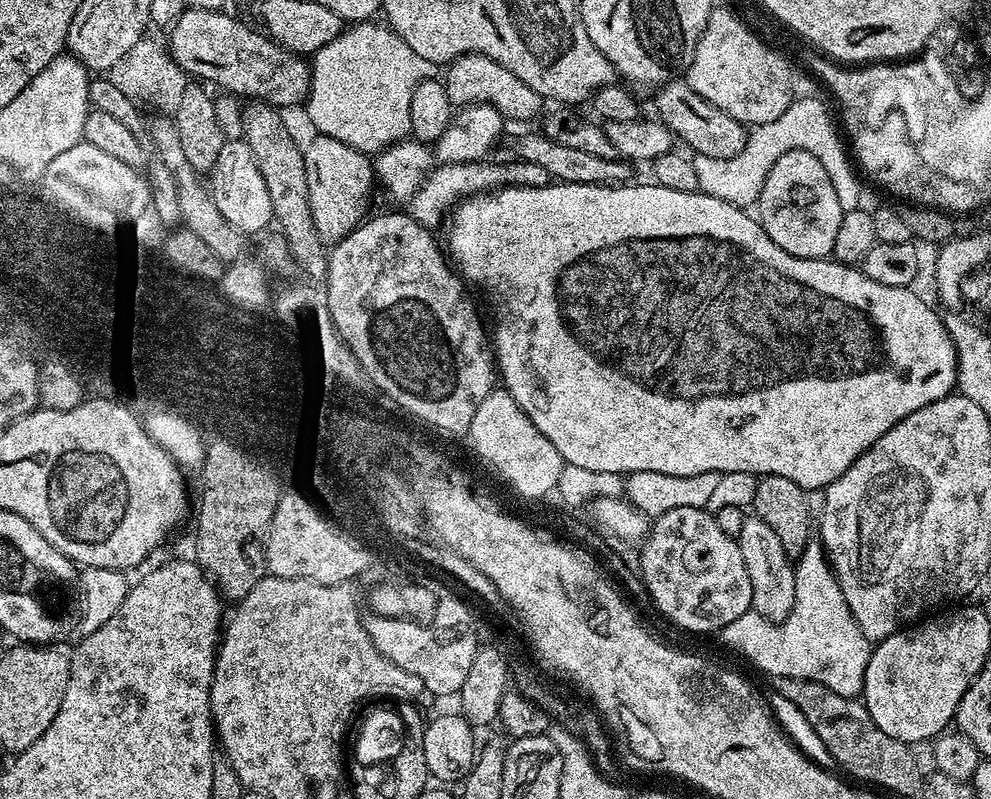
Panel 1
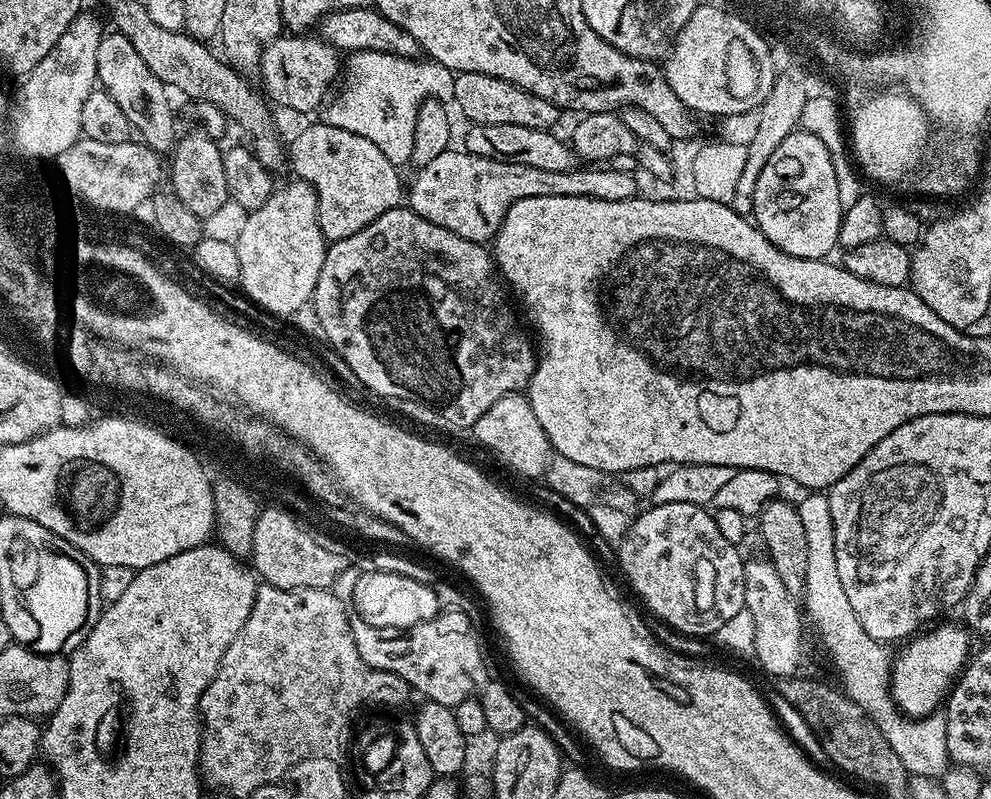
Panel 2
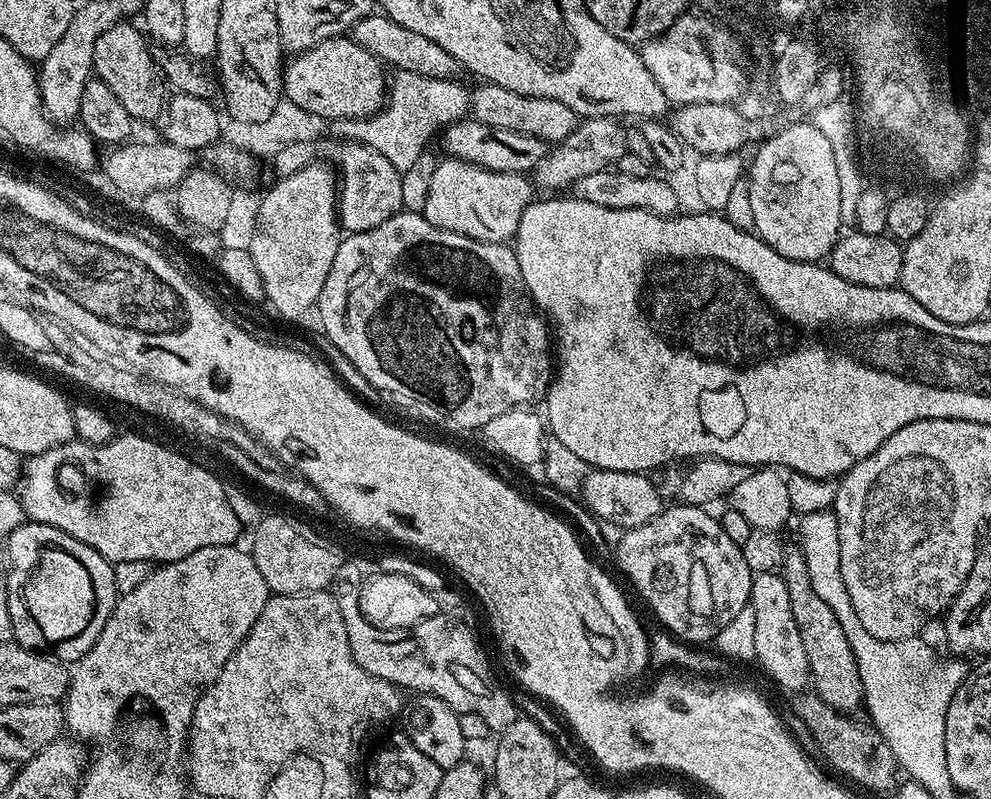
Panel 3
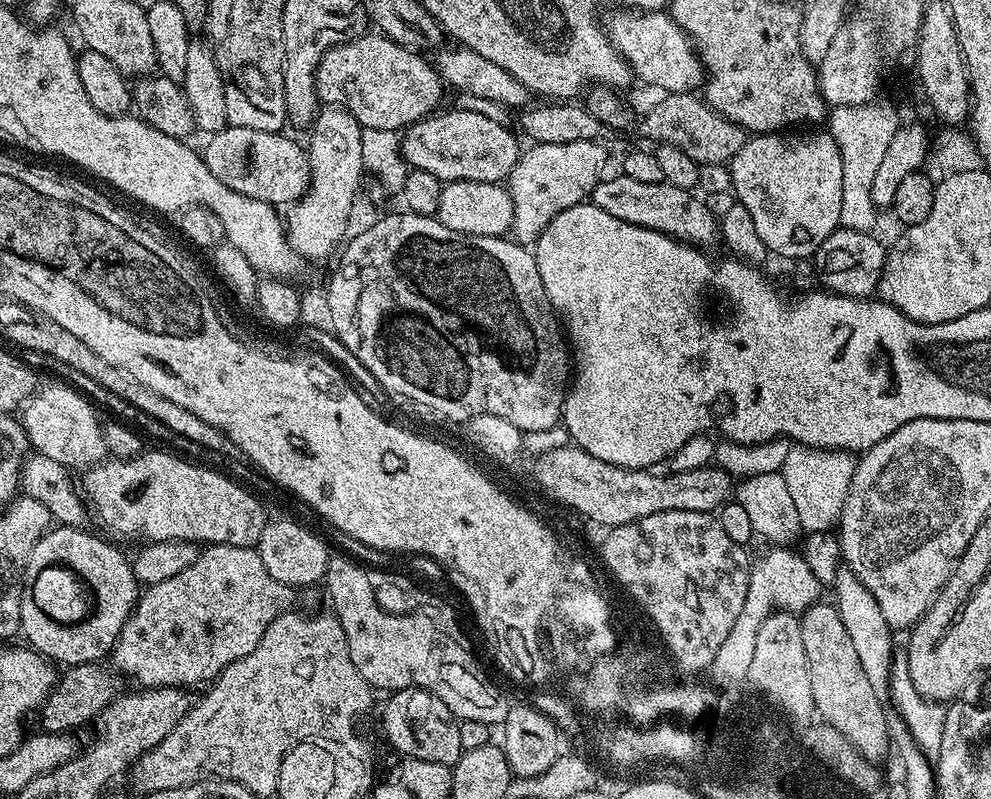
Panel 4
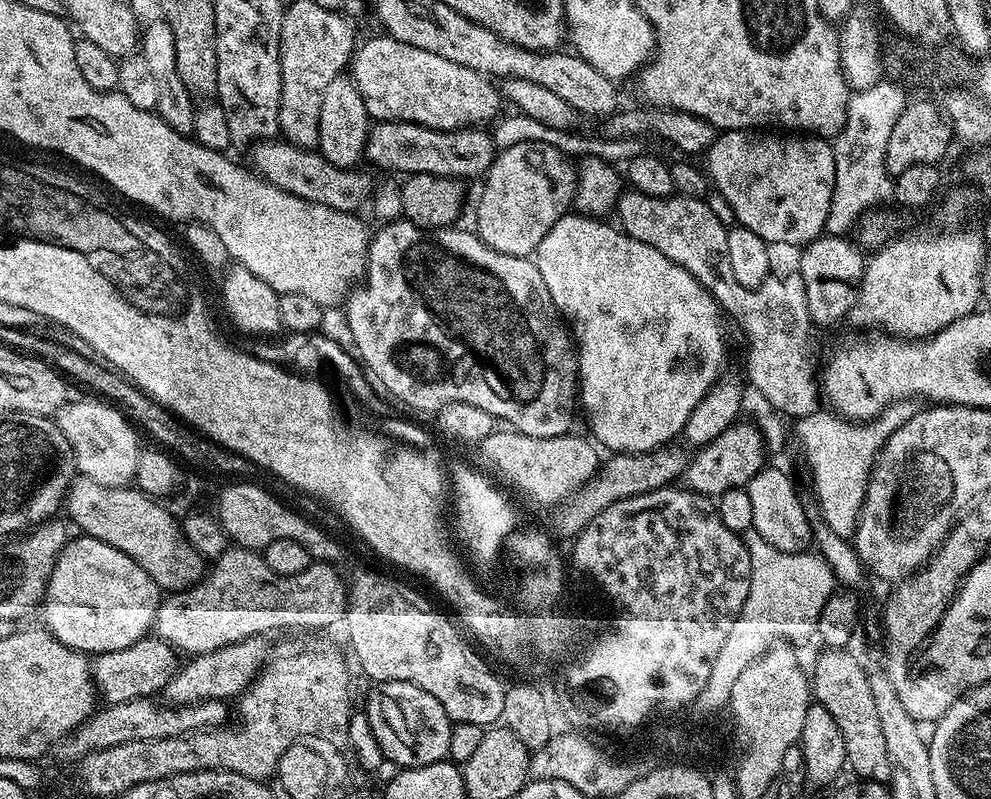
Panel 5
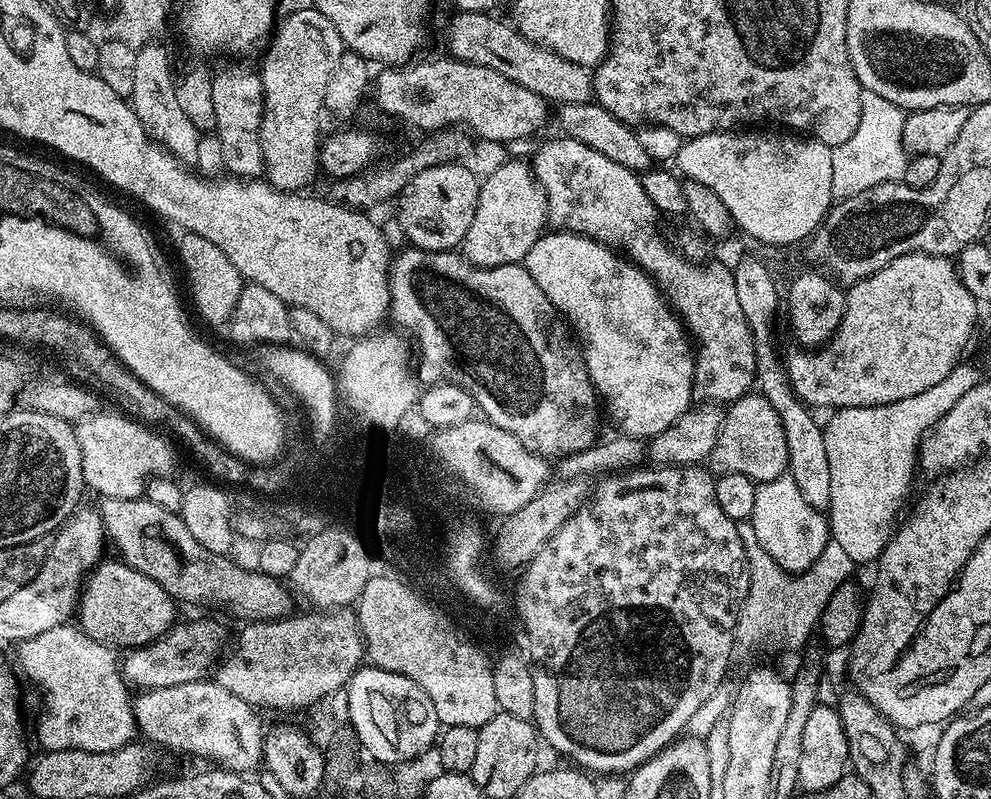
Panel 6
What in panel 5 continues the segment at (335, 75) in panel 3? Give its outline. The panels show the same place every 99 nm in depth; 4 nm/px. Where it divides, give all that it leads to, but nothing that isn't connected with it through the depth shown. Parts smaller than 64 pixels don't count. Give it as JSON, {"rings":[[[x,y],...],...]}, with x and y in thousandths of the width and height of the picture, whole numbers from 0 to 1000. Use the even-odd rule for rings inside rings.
{"rings":[[[391,43],[382,44],[376,50],[369,51],[368,55],[366,51],[355,66],[353,76],[353,98],[359,104],[361,118],[365,118],[365,128],[376,151],[405,150],[415,155],[425,155],[438,163],[457,165],[463,160],[492,158],[496,149],[499,151],[506,144],[507,115],[502,106],[501,110],[496,106],[499,104],[493,96],[454,78],[445,69],[434,68],[431,63],[400,51]]]}

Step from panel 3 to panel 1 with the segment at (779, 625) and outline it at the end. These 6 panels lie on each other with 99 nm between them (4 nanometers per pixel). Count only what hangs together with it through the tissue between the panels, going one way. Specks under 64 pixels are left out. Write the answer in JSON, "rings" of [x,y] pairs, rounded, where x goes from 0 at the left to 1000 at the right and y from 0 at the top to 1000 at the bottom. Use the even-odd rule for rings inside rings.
{"rings":[[[759,643],[752,650],[745,680],[749,688],[749,703],[753,703],[753,718],[757,718],[759,761],[766,771],[772,771],[780,778],[791,776],[801,758],[803,712],[800,702],[795,700],[793,688],[789,688],[789,678],[786,677],[785,668],[781,668],[781,663],[773,658],[773,653],[769,653]]]}

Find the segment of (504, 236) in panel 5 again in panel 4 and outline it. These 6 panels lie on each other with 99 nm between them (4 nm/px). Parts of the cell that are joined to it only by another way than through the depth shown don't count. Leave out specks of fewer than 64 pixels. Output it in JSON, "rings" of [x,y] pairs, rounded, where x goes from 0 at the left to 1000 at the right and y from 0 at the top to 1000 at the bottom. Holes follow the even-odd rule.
{"rings":[[[604,175],[570,180],[538,179],[533,184],[526,189],[523,203],[511,227],[519,258],[515,290],[530,308],[541,302],[545,297],[545,289],[564,265],[575,263],[575,258],[580,255],[588,255],[596,247],[599,233],[605,229],[610,219],[609,204],[614,200],[610,181]]]}

